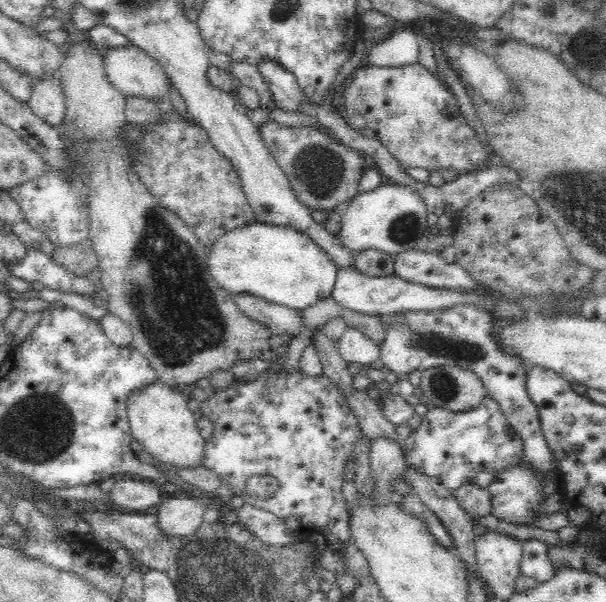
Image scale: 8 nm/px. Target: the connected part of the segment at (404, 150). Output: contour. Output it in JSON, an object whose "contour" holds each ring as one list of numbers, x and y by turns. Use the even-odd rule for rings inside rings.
{"contour":[[418,62,394,68,368,64,353,71,342,90,342,112,348,125,360,131,360,134,380,141,402,166,424,168,427,171,453,168,460,175,465,175,494,151,490,144,482,145,476,138,472,128,462,117,452,93]]}

